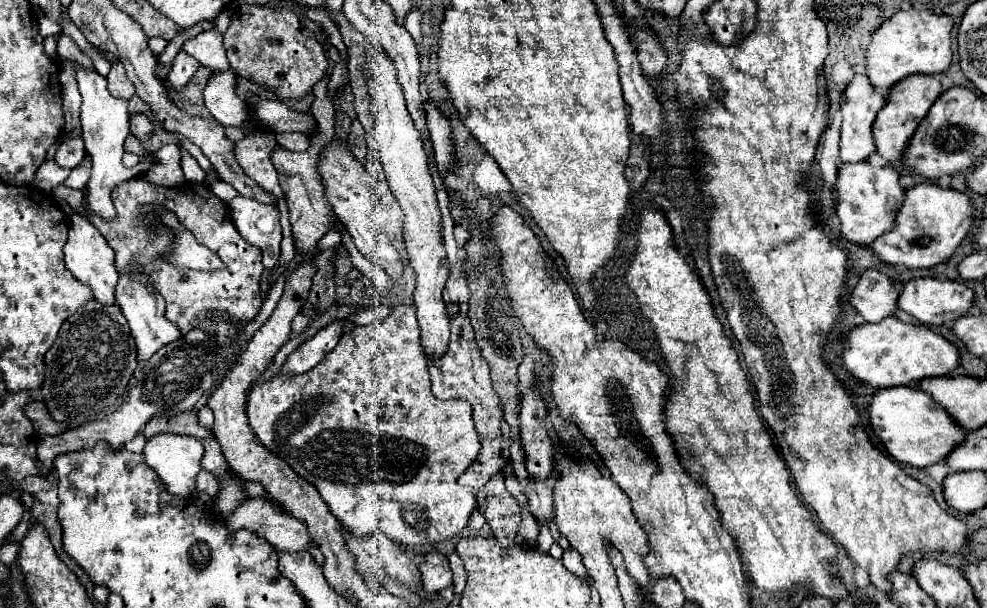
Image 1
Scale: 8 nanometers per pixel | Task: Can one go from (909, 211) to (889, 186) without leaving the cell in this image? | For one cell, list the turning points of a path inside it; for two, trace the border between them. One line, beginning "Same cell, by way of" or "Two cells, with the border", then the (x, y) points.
Two cells, with the border (868, 247), (876, 238), (883, 236), (893, 228), (894, 218), (898, 208), (902, 205), (905, 190)

